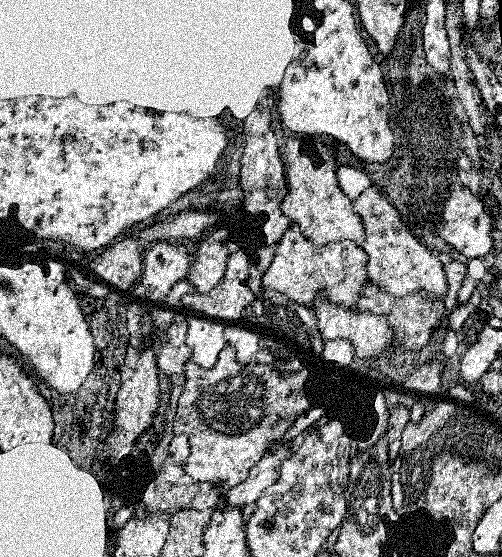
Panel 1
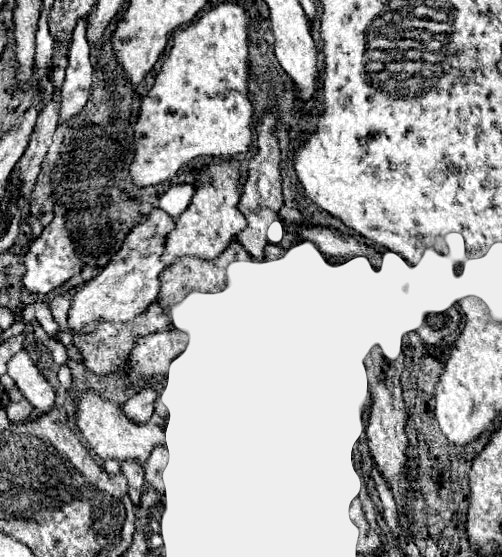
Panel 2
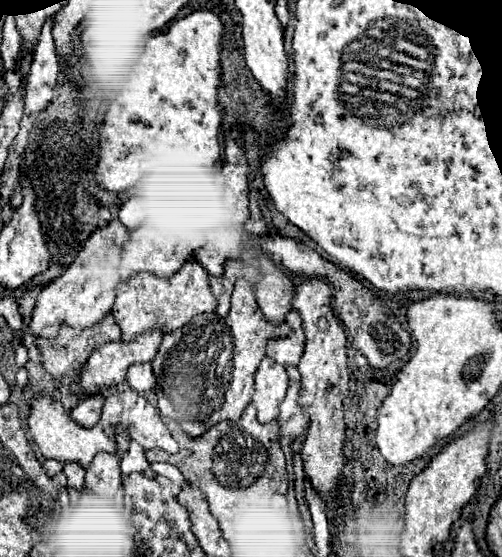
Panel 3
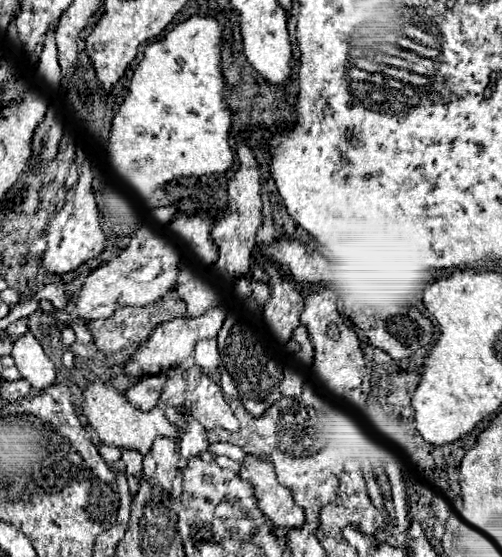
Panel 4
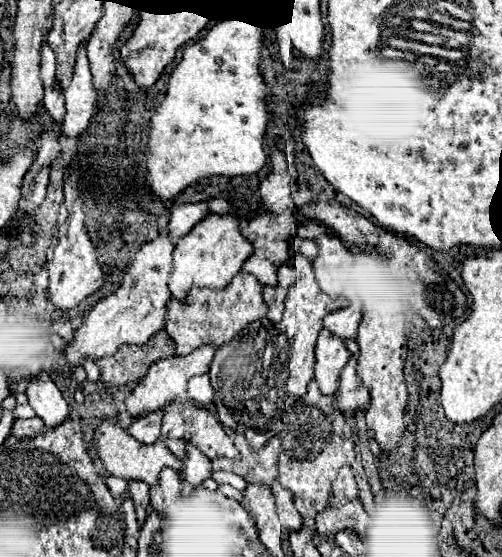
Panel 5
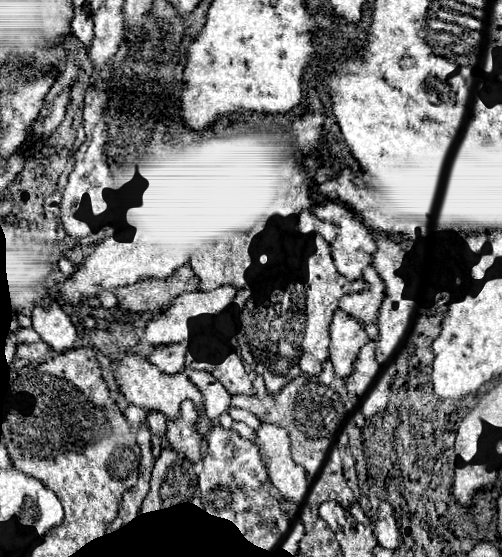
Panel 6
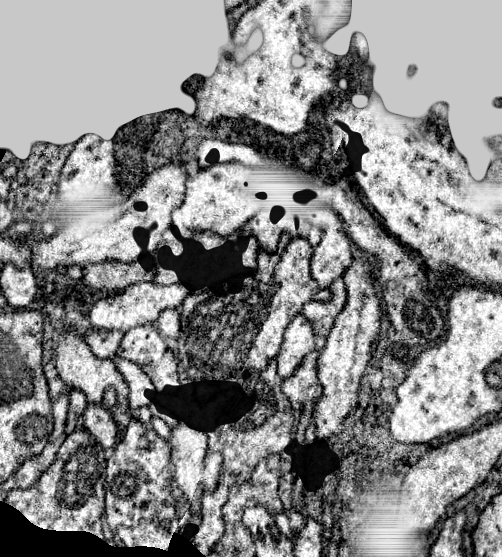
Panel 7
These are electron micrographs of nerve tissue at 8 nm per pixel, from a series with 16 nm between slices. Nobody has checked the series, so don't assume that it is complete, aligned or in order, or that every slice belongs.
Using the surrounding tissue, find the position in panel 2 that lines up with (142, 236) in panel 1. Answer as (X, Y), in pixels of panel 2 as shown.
(377, 256)

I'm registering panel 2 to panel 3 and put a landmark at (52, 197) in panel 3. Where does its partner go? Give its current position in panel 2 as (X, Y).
(86, 206)

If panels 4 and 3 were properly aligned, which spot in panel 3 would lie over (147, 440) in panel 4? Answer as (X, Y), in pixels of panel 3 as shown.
(88, 456)

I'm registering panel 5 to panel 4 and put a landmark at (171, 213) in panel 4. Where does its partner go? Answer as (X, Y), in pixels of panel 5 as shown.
(202, 210)

